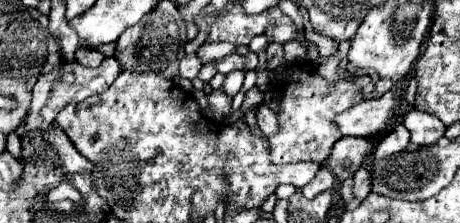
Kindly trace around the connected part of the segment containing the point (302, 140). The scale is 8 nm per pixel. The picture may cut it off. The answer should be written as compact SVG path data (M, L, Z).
M293 66L289 70L289 80L285 88L277 90L277 96L281 98L277 112L279 130L267 138L269 156L273 164L289 164L303 160L323 162L325 156L329 156L329 148L343 136L333 118L365 100L367 94L355 82L347 80L329 82L309 66Z

